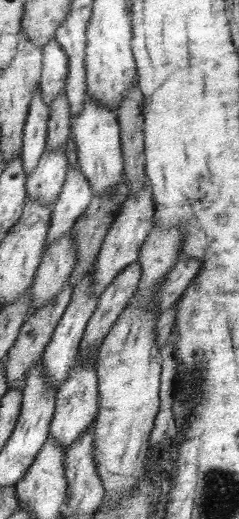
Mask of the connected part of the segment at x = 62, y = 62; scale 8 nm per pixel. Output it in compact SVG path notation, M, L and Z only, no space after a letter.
M56 38L43 46L42 80L39 82L41 97L49 105L63 90L68 74L68 56Z

